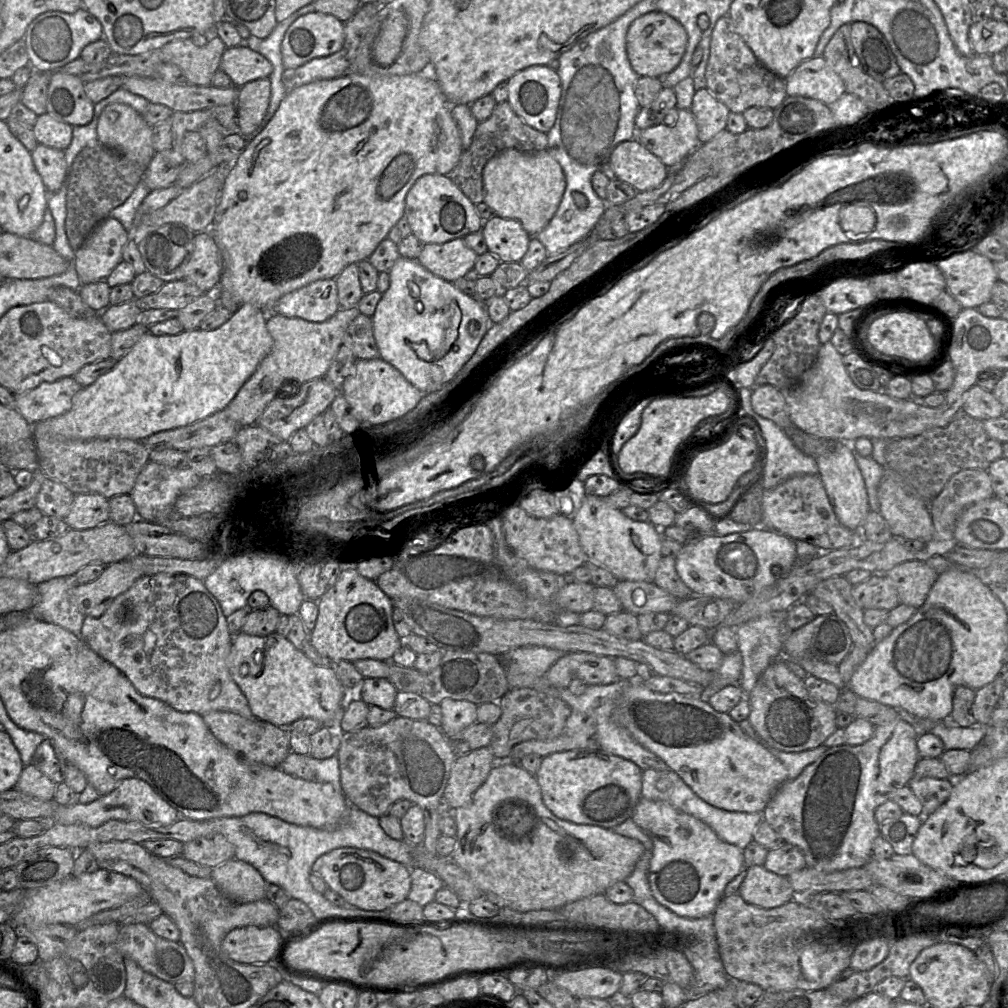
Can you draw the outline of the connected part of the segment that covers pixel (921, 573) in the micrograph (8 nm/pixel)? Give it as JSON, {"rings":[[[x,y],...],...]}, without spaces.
{"rings":[[[910,560],[896,565],[885,575],[895,586],[900,604],[918,609],[925,602],[939,574],[925,561]]]}

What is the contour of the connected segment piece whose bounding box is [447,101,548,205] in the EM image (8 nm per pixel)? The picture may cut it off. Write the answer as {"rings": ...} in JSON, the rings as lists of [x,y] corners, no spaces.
{"rings":[[[508,101],[497,103],[490,117],[479,122],[470,147],[463,151],[459,161],[447,176],[470,199],[479,204],[484,200],[483,169],[498,152],[516,149],[522,152],[547,150],[548,136],[526,124],[512,109]]]}

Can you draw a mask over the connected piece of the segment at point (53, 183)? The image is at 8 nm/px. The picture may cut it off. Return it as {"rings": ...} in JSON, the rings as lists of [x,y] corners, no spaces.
{"rings":[[[38,143],[31,157],[48,193],[57,192],[67,176],[64,151]]]}

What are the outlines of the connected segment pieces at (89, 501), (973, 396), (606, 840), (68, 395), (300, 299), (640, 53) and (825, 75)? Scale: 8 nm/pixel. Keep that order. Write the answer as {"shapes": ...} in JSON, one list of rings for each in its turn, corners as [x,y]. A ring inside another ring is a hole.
{"shapes":[[[[76,494],[69,513],[63,519],[70,529],[92,529],[109,521],[106,497],[99,494]]],[[[977,384],[965,393],[962,411],[980,420],[996,418],[1007,412],[992,391],[988,391]]],[[[506,760],[496,762],[491,769],[486,781],[475,792],[472,800],[453,811],[457,825],[456,846],[451,859],[468,873],[475,885],[484,894],[484,898],[501,908],[508,907],[518,912],[533,910],[558,910],[562,906],[576,900],[590,897],[597,894],[604,894],[605,891],[619,881],[625,881],[633,872],[636,863],[644,853],[643,844],[634,839],[615,833],[612,829],[606,829],[595,825],[575,824],[556,817],[544,804],[541,795],[541,788],[536,776],[525,770],[519,763]]],[[[74,377],[44,382],[16,395],[15,408],[32,425],[68,412],[73,396],[82,389]]],[[[321,279],[283,295],[269,313],[323,322],[339,308],[335,279]]],[[[649,12],[635,19],[626,35],[627,56],[633,70],[640,76],[663,78],[681,62],[688,43],[685,28],[664,12]]],[[[823,56],[803,61],[785,79],[785,84],[788,96],[811,98],[826,105],[846,93],[844,82]]]]}

